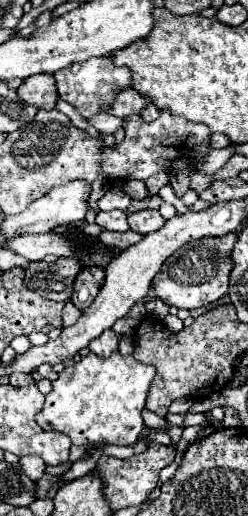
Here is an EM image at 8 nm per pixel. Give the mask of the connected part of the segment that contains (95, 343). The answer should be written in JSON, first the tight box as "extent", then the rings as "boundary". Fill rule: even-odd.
{"extent":[90,330,118,358],"boundary":[[[104,330],[104,334],[100,334],[100,338],[94,338],[90,342],[90,352],[94,352],[100,358],[108,358],[110,354],[114,354],[118,350],[118,336],[112,330]]]}

